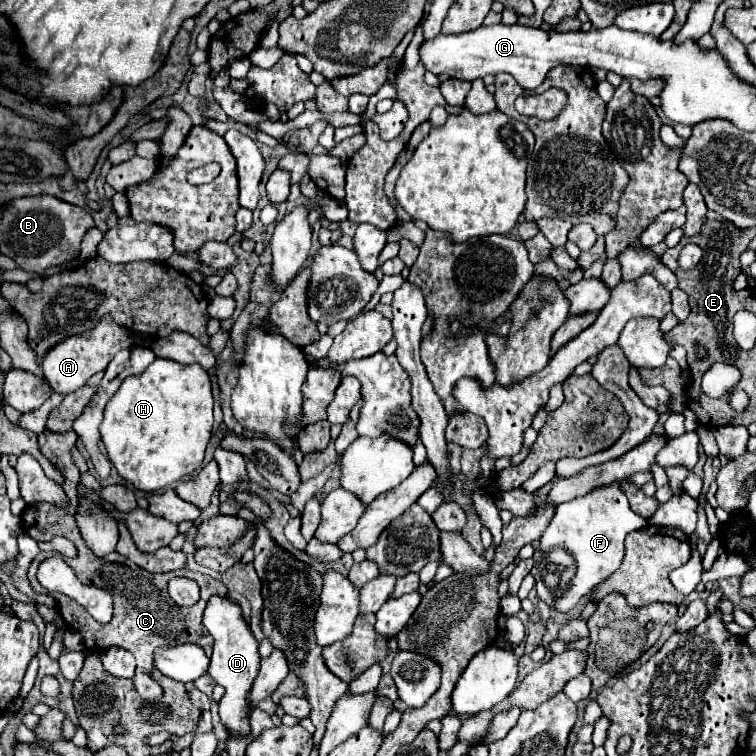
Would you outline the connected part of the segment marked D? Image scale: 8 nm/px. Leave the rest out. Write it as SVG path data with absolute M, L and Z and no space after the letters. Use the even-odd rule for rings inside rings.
M212 597L206 605L204 627L208 633L214 637L214 653L210 659L210 669L206 671L218 685L226 689L224 697L218 701L218 715L222 725L228 731L230 739L246 737L250 735L250 713L252 713L252 703L250 703L250 689L254 679L258 677L260 669L260 655L258 655L258 641L254 633L250 631L250 625L244 621L240 607L230 601L228 597Z

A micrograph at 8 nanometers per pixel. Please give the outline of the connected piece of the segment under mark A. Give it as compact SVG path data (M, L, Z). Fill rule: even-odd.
M104 317L92 331L68 337L62 343L58 343L54 349L50 349L46 353L46 357L42 359L42 373L44 373L44 377L50 383L50 387L52 387L54 393L68 395L68 393L74 393L76 389L84 387L86 381L94 373L104 371L106 365L112 361L112 357L118 351L132 347L132 343L134 341L132 341L132 333L130 331L122 329L110 317Z

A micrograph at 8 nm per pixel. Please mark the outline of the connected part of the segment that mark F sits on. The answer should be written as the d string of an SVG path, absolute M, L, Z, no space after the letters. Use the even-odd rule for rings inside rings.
M620 483L592 489L588 495L582 495L582 497L576 497L568 503L558 505L550 525L546 527L546 531L540 537L538 551L544 553L554 547L568 549L576 559L576 575L572 577L570 587L560 597L552 597L550 589L542 581L540 569L534 565L532 575L536 577L538 597L544 601L550 597L548 605L552 605L558 611L570 611L572 607L576 607L576 603L584 595L588 595L598 583L602 583L606 577L610 577L620 567L620 563L624 559L624 537L632 531L646 527L646 525L648 525L648 521L630 509L628 499L620 489Z

